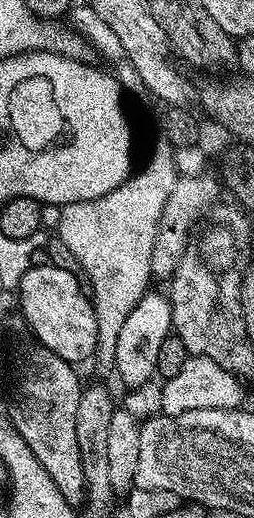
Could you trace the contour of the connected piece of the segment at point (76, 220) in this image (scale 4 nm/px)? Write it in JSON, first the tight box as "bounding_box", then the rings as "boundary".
{"bounding_box":[60,142,172,364],"boundary":[[[160,142],[159,149],[151,149],[150,153],[147,155],[145,164],[140,169],[137,169],[135,173],[124,181],[123,186],[120,186],[114,192],[110,192],[106,196],[101,198],[95,198],[92,200],[82,200],[81,202],[75,202],[70,204],[68,207],[61,209],[60,214],[60,242],[69,250],[70,253],[76,257],[76,262],[80,266],[84,266],[84,270],[88,274],[92,274],[92,290],[90,286],[90,294],[92,297],[92,307],[96,309],[98,315],[98,321],[100,323],[100,340],[98,343],[98,358],[106,364],[112,364],[115,360],[115,344],[116,338],[121,335],[121,329],[123,321],[126,320],[128,315],[132,310],[132,306],[138,304],[142,300],[144,294],[150,290],[150,286],[144,283],[145,275],[148,271],[148,257],[149,253],[152,251],[152,241],[158,236],[158,230],[156,228],[157,218],[160,217],[160,209],[164,204],[165,195],[168,194],[172,186],[172,161],[169,161],[169,151],[172,146],[168,142]]]}

